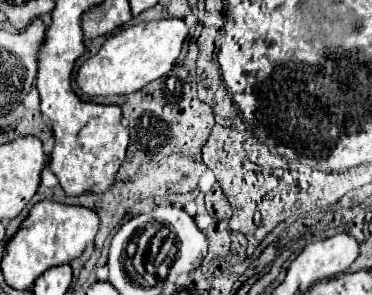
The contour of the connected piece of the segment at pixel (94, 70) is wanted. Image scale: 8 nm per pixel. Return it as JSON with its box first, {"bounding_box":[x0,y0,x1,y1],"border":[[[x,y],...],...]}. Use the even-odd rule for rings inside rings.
{"bounding_box":[76,18,188,96],"border":[[[180,18],[142,22],[130,26],[106,40],[100,52],[88,58],[76,76],[80,90],[86,96],[108,96],[108,94],[132,94],[146,84],[164,76],[182,52],[182,44],[188,38],[188,26]]]}

